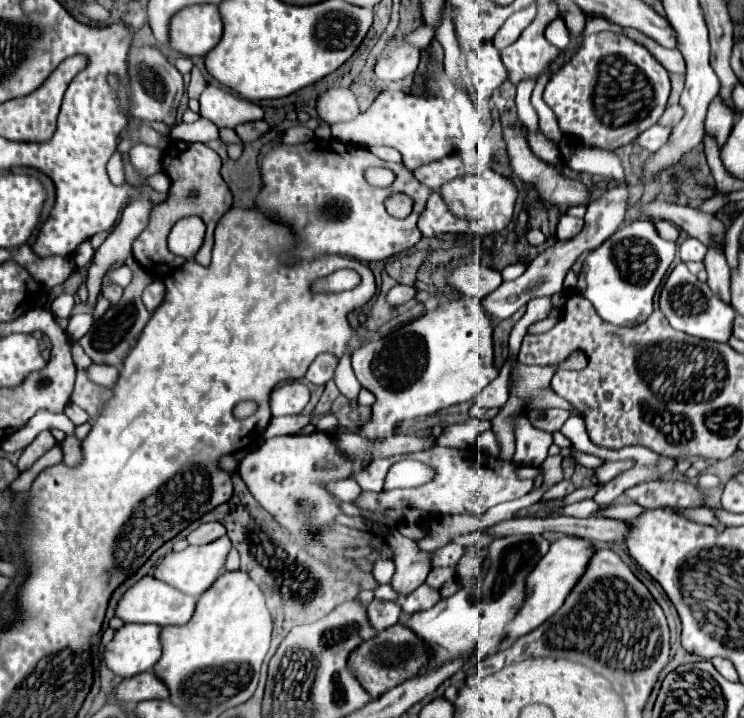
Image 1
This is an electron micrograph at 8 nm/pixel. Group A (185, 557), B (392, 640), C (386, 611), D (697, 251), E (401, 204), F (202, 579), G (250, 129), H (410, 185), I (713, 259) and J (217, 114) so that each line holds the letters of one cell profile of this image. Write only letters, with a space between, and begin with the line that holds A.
A F
B
C
D
E
G
H
I
J

